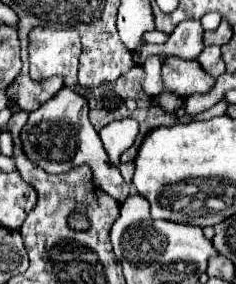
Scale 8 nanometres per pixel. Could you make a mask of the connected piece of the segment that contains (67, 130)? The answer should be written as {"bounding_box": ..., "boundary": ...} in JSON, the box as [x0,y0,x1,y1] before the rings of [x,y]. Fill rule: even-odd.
{"bounding_box":[20,85,132,203],"boundary":[[[64,85],[52,99],[48,99],[44,105],[32,111],[20,137],[22,137],[24,153],[28,155],[28,159],[40,165],[46,173],[52,173],[52,175],[68,173],[68,169],[88,163],[92,167],[96,185],[104,193],[114,197],[118,203],[122,203],[132,193],[130,185],[124,183],[118,167],[110,163],[100,143],[100,137],[88,119],[88,101],[74,89]]]}

